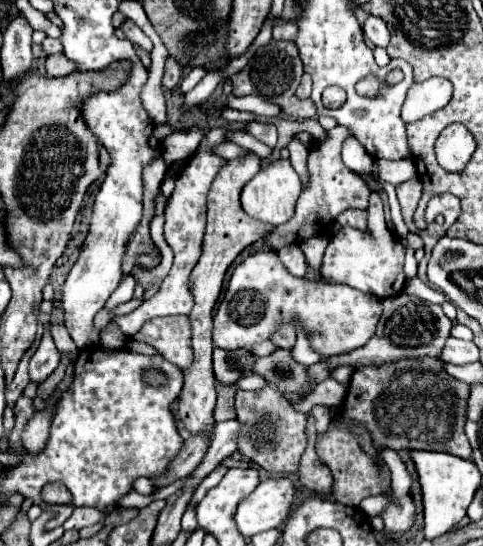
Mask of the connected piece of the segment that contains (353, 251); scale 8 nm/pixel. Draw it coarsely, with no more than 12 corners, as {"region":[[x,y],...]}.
{"region":[[370,194],[366,230],[340,228],[320,272],[376,298],[404,290],[404,248]]}

